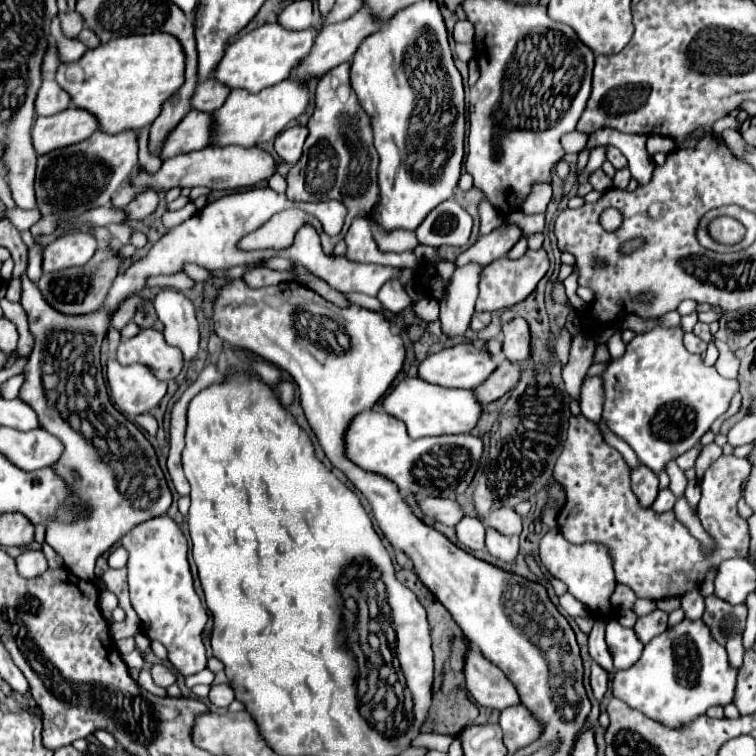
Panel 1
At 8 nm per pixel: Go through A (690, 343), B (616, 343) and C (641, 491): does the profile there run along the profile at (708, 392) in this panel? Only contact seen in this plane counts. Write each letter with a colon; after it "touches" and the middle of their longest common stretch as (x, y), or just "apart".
A: touches (687, 349)
B: touches (622, 354)
C: touches (649, 468)

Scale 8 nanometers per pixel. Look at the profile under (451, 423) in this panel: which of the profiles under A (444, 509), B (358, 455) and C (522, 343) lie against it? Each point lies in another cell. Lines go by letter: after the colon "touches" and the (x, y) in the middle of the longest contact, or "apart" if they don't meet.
A: apart
B: touches (422, 436)
C: apart

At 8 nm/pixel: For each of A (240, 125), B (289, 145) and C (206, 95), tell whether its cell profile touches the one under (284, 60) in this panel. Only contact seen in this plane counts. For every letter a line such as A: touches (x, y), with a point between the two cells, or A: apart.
A: touches (261, 89)
B: apart
C: touches (221, 83)

